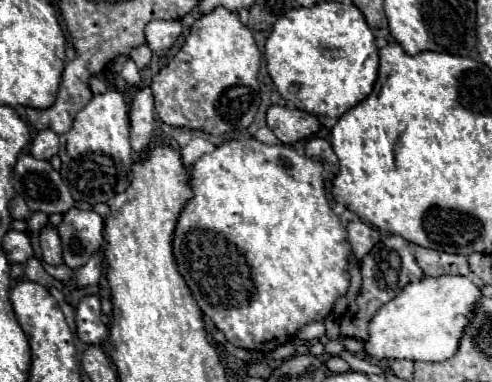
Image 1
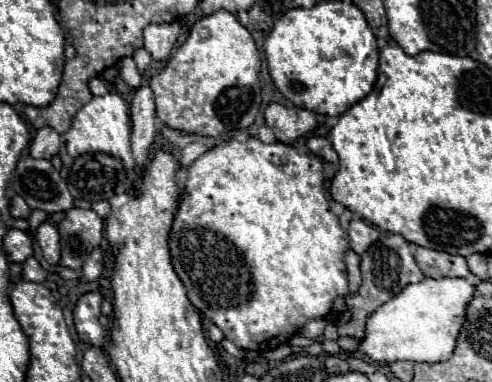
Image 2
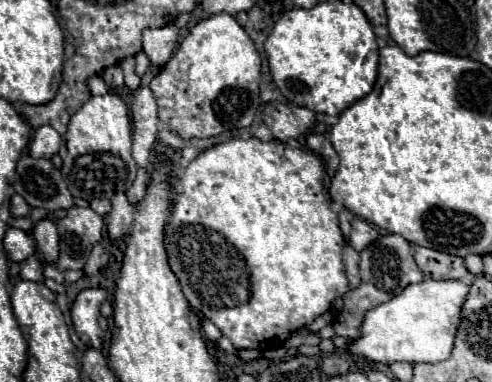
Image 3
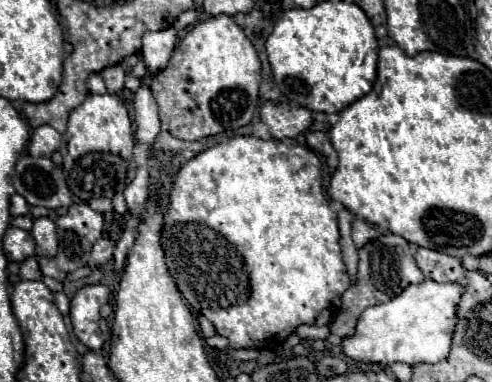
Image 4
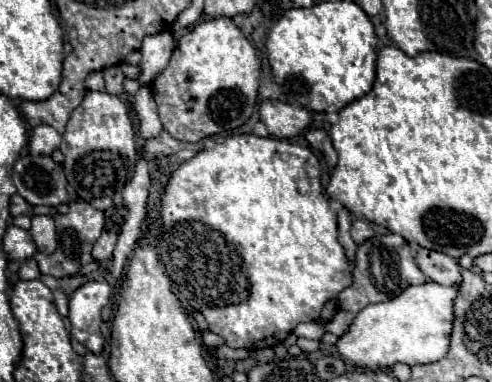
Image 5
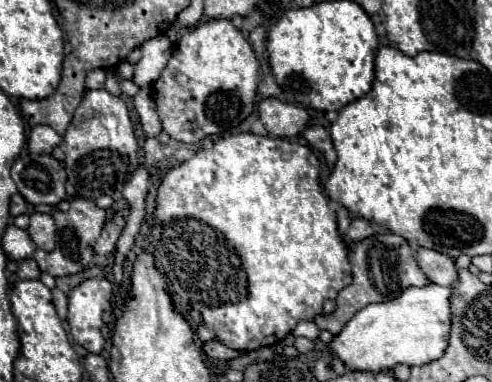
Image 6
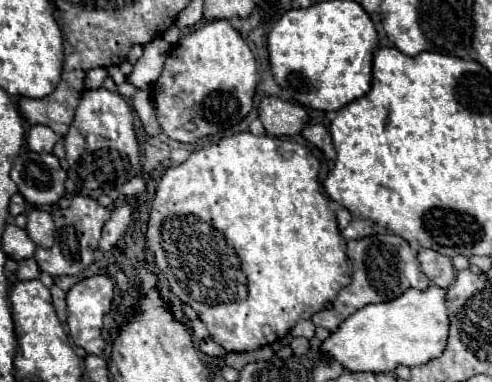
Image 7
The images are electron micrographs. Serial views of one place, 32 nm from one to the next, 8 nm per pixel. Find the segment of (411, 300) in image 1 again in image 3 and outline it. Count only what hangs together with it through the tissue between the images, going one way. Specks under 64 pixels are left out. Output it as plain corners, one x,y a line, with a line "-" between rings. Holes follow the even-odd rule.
422,280
410,284
392,300
368,310
360,324
360,336
350,340
346,352
368,362
442,362
450,356
454,334
460,324
460,306
468,294
468,284
460,280

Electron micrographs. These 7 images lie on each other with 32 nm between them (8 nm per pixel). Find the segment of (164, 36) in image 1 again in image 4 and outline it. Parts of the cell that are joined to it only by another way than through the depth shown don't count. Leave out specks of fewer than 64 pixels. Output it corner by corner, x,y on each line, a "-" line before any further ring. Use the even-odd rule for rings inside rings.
166,28
160,32
146,32
142,38
142,58
148,74
156,74
166,68
172,50
176,46
176,30

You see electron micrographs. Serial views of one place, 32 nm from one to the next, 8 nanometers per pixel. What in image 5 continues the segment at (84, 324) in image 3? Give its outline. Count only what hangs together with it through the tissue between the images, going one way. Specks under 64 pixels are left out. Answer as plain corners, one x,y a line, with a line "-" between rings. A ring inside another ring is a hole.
90,280
76,288
70,296
70,314
68,320
72,324
72,338
84,344
90,352
100,354
104,346
104,338
100,334
102,324
102,308
110,304
112,288
104,280

